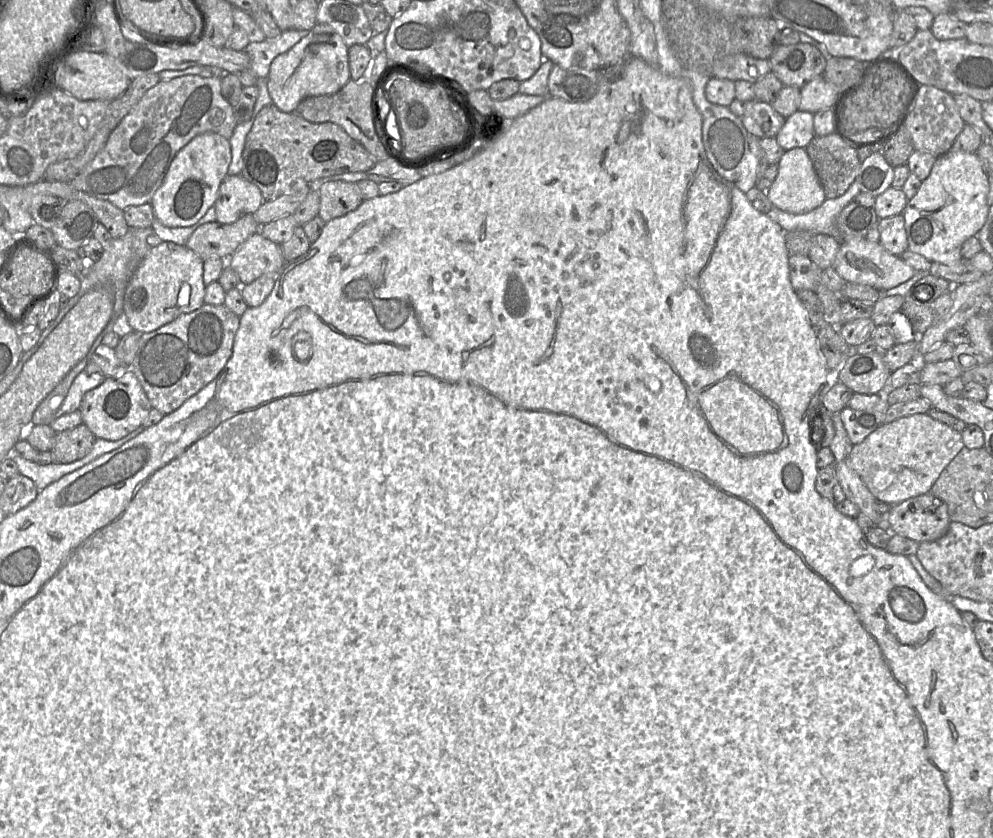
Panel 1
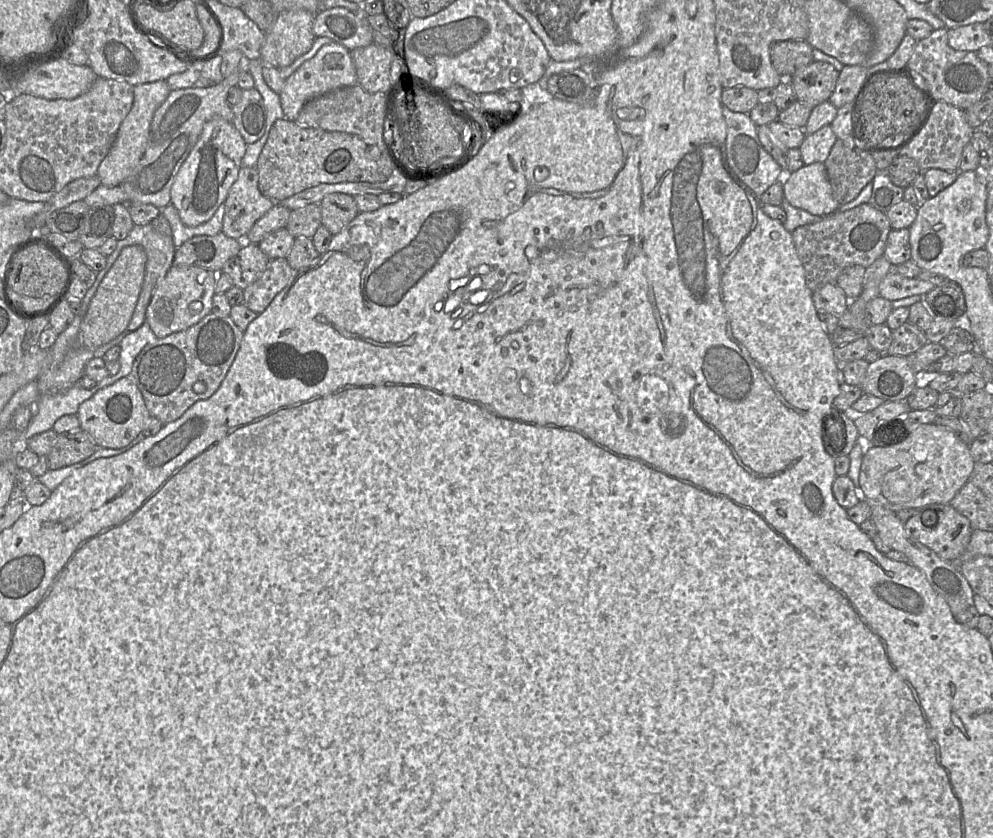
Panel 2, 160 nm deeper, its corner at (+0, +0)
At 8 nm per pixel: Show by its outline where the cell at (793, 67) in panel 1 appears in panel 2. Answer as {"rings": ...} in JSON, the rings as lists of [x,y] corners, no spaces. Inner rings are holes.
{"rings":[[[812,61],[798,69],[789,79],[795,99],[810,108],[828,101],[833,93],[839,71],[824,61]]]}

